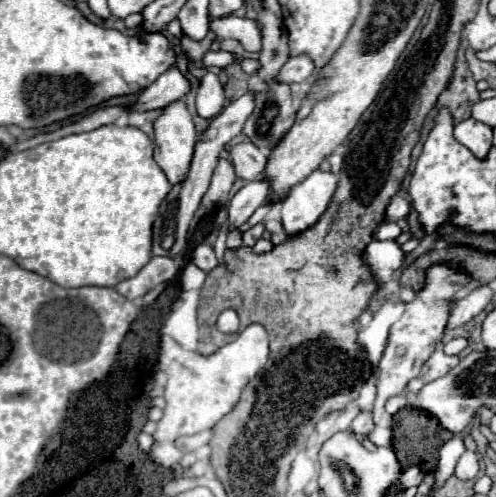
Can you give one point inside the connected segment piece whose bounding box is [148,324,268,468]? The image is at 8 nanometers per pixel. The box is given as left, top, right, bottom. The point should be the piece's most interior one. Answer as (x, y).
(201, 389)

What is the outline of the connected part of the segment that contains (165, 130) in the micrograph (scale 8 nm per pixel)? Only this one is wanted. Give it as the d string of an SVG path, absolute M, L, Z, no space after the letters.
M182 100L168 104L164 112L154 120L154 160L164 170L170 184L178 184L186 178L190 170L190 160L194 154L196 140L198 140L198 132L194 128L194 120Z

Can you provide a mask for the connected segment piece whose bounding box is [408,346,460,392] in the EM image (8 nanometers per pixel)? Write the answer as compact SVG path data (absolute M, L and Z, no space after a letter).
M438 346L434 350L434 354L424 362L420 374L408 384L408 390L410 392L418 392L424 384L428 384L428 382L432 382L432 380L448 374L458 362L460 362L458 356L448 356L448 354L444 354L442 346Z

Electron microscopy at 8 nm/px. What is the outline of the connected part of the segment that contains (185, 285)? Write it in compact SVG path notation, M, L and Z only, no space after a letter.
M186 264L186 268L178 276L178 284L182 290L198 290L206 280L206 272L200 270L196 264Z

